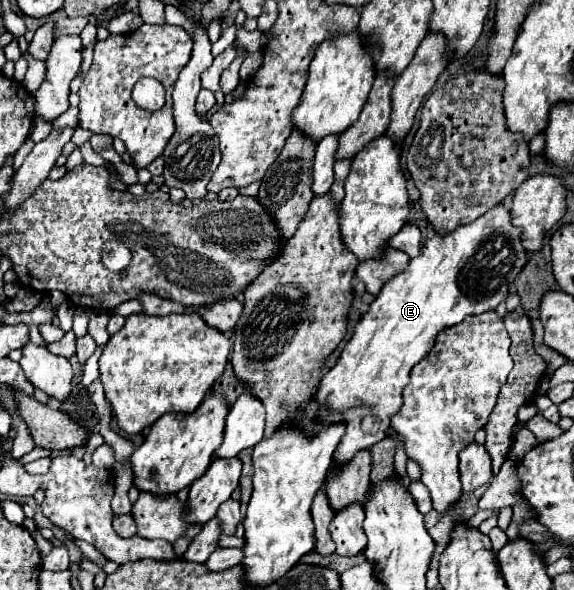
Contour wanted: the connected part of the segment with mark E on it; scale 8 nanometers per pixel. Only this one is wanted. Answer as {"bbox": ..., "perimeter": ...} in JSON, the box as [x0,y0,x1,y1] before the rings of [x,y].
{"bbox":[315,203,527,463],"perimeter":[[[497,203],[473,223],[461,225],[449,233],[435,233],[423,243],[421,253],[409,259],[409,265],[383,285],[381,293],[369,305],[369,311],[357,323],[355,333],[341,351],[337,365],[321,379],[315,393],[315,399],[321,405],[321,423],[347,423],[347,433],[343,435],[333,455],[337,463],[347,463],[359,449],[369,449],[385,437],[389,419],[401,407],[401,391],[409,381],[411,367],[431,351],[441,329],[461,323],[467,315],[479,315],[483,311],[495,309],[507,297],[509,285],[517,279],[527,263],[527,251],[521,243],[521,233],[523,229],[511,223],[511,213],[505,209],[505,205]]]}

